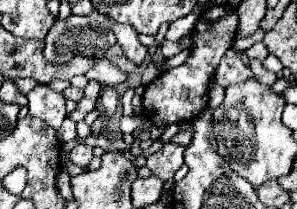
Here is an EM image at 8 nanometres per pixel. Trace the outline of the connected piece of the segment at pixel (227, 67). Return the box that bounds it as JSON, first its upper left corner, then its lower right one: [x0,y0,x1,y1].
[216,50,252,88]

